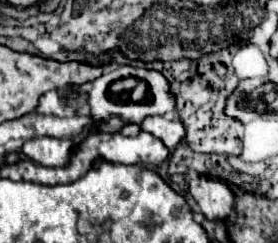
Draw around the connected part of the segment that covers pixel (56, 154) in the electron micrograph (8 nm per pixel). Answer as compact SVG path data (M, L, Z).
M35 137L27 139L23 145L23 153L41 165L67 165L67 157L71 157L73 143L69 139L55 139L55 137Z

